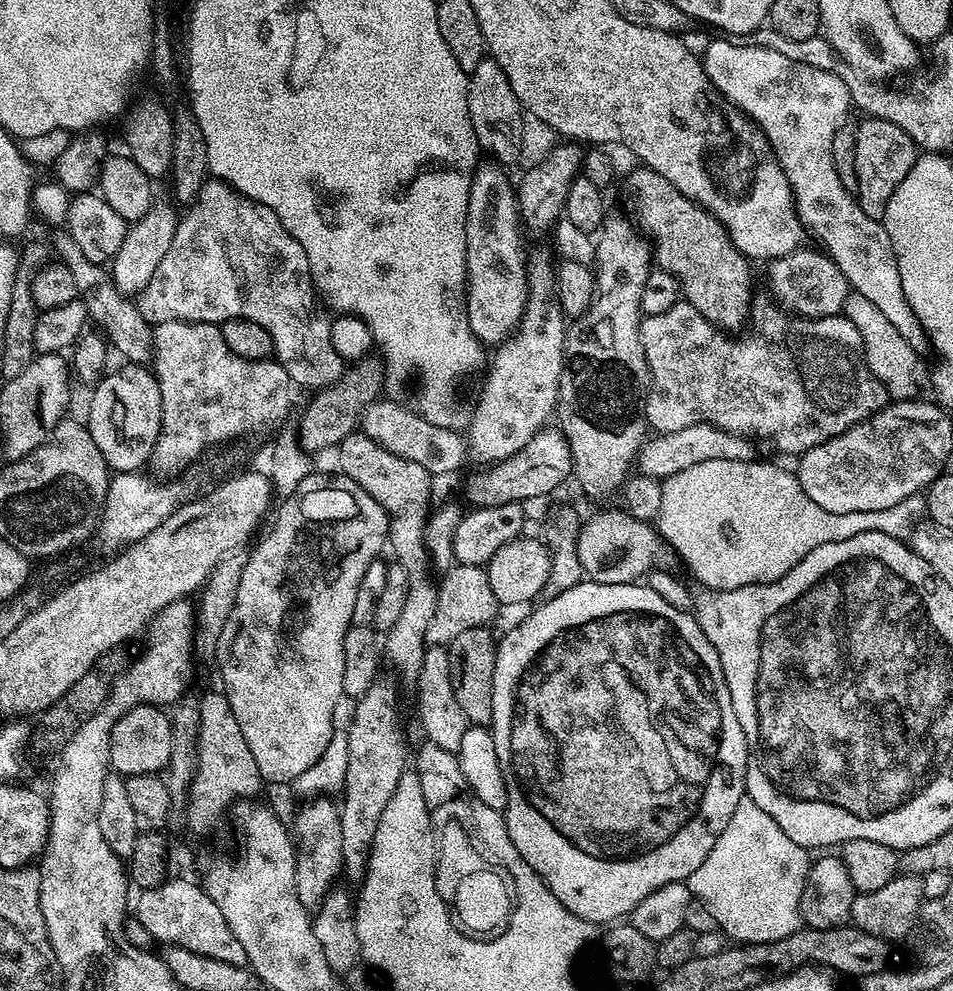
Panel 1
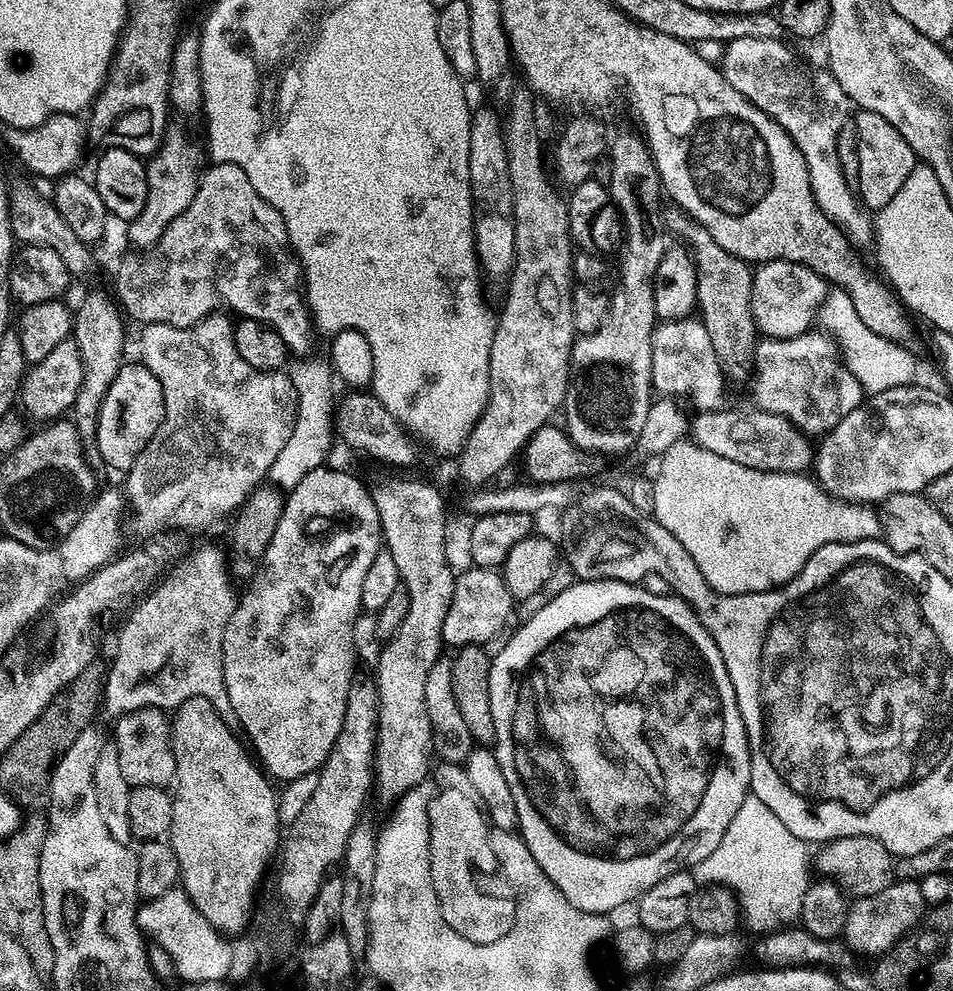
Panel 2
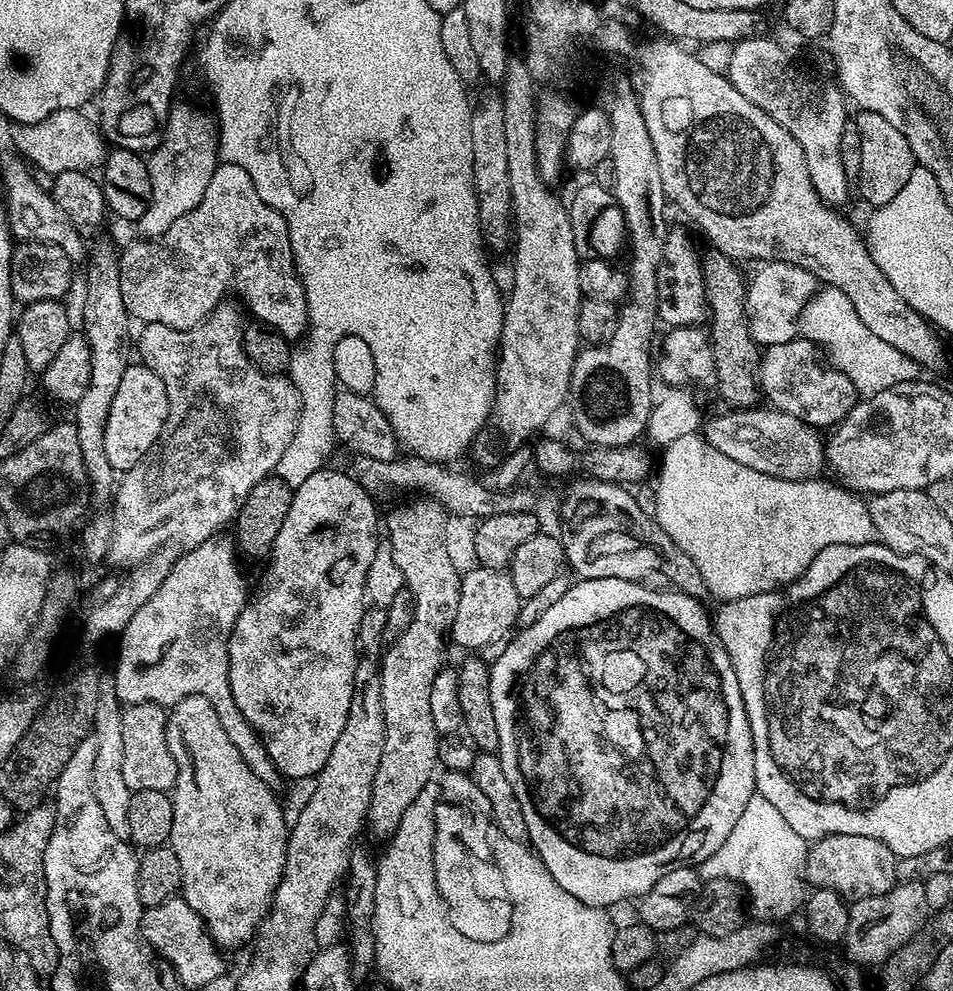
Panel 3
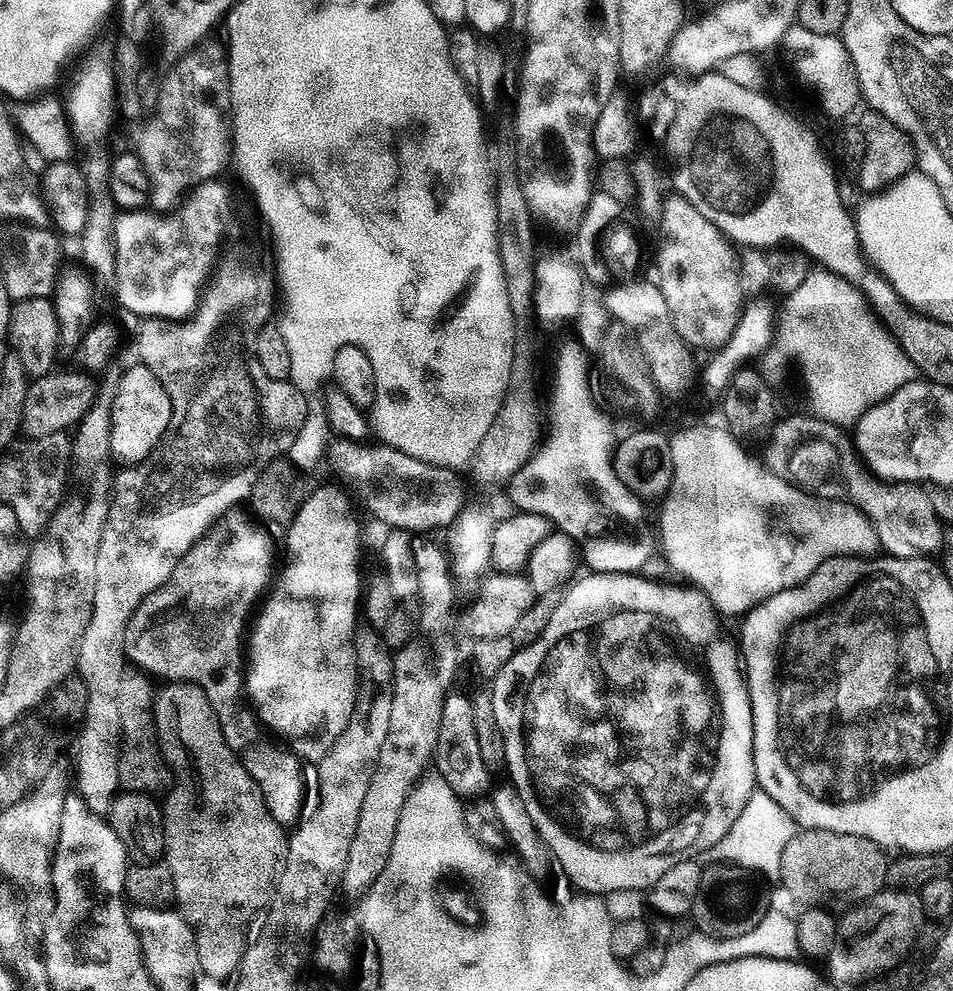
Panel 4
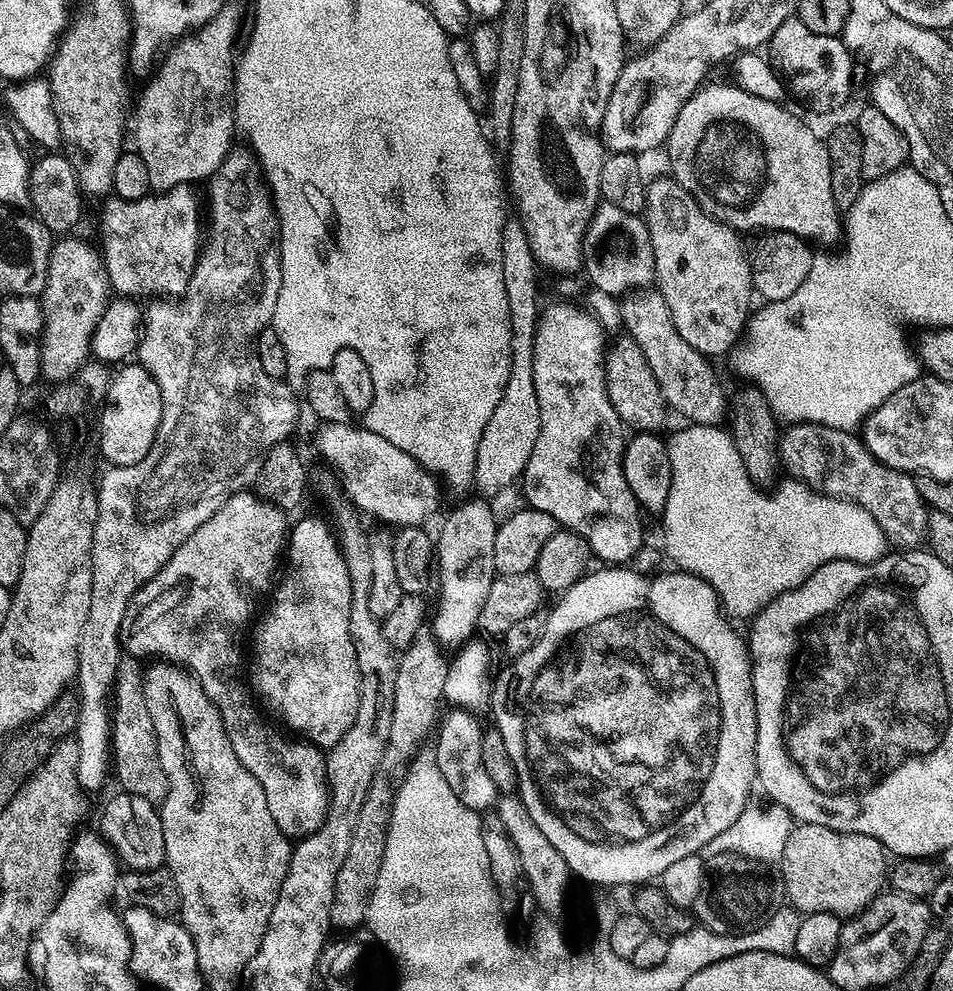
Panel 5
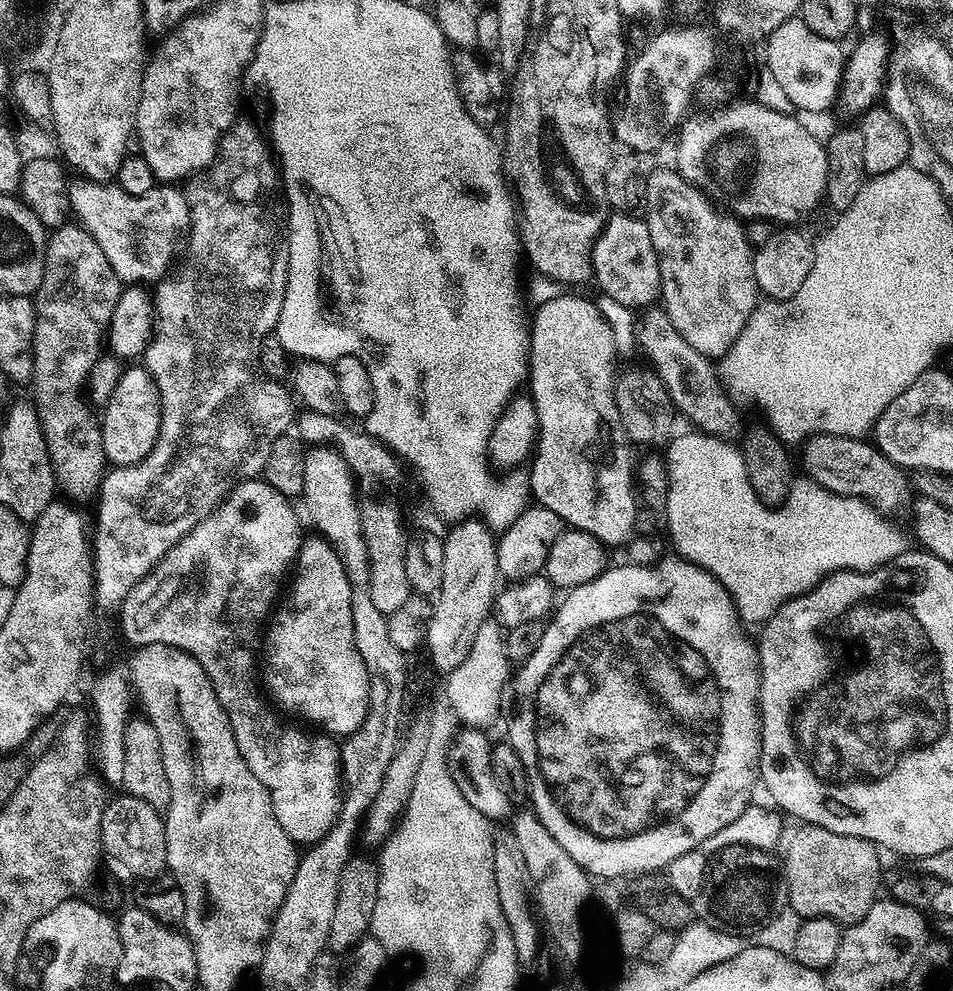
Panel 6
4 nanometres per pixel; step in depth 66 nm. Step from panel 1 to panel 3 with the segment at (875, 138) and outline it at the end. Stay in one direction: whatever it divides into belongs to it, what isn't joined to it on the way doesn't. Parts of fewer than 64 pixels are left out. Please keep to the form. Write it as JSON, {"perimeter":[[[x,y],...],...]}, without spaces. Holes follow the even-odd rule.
{"perimeter":[[[857,111],[854,123],[862,138],[862,170],[858,191],[866,203],[879,206],[890,202],[890,198],[898,195],[898,190],[906,186],[910,174],[917,168],[916,155],[910,150],[910,142],[906,142],[906,134],[886,122],[882,114],[877,112]]]}

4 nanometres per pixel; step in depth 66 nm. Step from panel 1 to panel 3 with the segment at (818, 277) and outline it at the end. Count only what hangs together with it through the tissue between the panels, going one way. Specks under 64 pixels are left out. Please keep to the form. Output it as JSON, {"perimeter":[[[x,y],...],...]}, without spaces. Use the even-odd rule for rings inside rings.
{"perimeter":[[[782,260],[767,261],[759,268],[745,289],[744,308],[751,326],[751,336],[756,344],[767,348],[797,337],[800,314],[816,294],[818,281],[812,272]]]}

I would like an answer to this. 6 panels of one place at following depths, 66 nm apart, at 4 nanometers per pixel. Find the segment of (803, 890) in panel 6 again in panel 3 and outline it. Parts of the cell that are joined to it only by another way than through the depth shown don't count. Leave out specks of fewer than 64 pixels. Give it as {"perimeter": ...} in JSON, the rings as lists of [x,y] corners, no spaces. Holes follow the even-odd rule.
{"perimeter":[[[834,834],[824,836],[809,847],[806,859],[806,880],[816,888],[829,888],[845,900],[861,900],[874,894],[886,894],[895,884],[896,855],[878,842],[878,838],[866,838],[866,834]]]}

